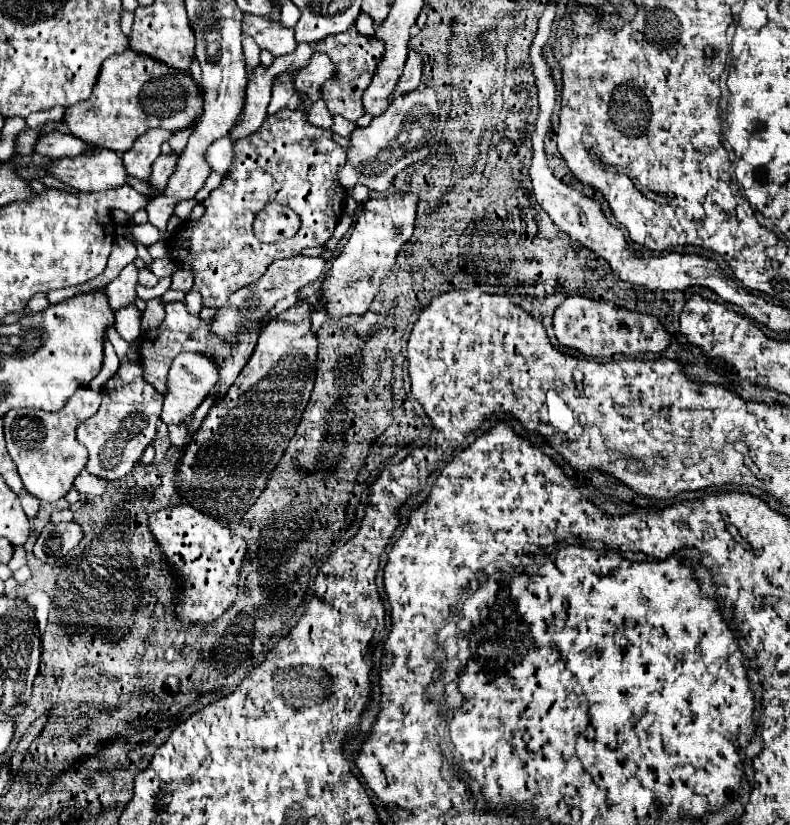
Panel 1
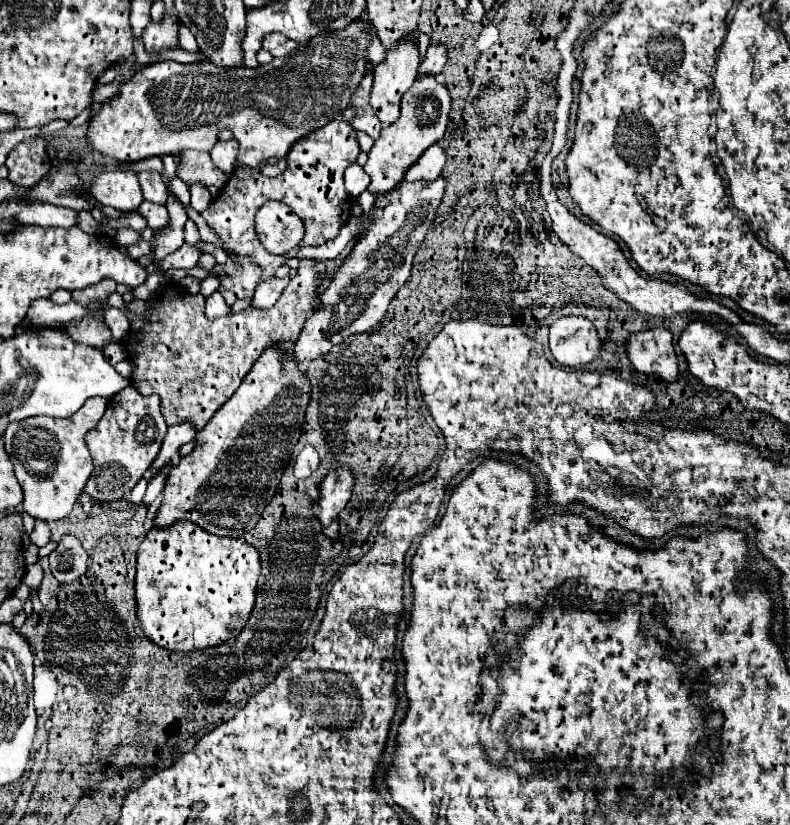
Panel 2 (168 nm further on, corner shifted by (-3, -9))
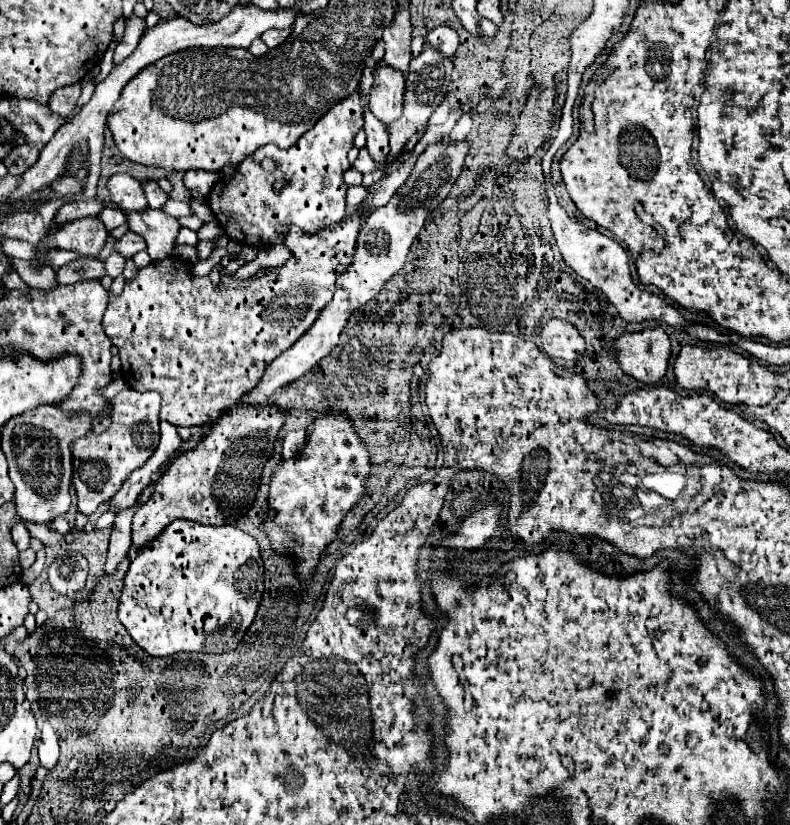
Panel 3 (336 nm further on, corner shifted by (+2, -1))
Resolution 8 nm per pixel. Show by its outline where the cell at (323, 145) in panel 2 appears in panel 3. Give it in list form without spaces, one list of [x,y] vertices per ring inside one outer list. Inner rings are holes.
[[[353,93],[331,107],[329,115],[325,115],[309,135],[301,135],[297,145],[289,149],[265,145],[241,163],[235,177],[221,177],[211,189],[207,203],[223,225],[225,235],[247,245],[269,247],[283,239],[289,225],[313,233],[329,227],[329,223],[341,221],[347,193],[343,173],[351,169],[347,153],[359,129],[363,129],[363,103],[361,95]],[[277,179],[289,179],[289,185],[275,191],[273,183]]]

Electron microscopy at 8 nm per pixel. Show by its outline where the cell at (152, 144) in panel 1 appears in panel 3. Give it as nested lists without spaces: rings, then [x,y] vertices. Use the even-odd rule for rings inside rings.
[[[145,181],[143,183],[143,191],[145,191],[145,197],[147,197],[151,209],[163,209],[163,205],[167,201],[167,193],[163,193],[159,189],[157,181]]]

